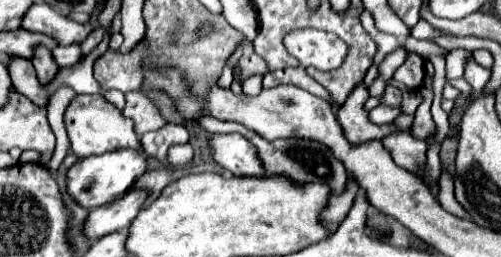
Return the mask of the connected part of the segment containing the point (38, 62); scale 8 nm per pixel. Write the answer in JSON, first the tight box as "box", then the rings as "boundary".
{"box":[31,46,59,84],"boundary":[[[37,46],[35,48],[35,56],[33,56],[31,62],[35,66],[35,72],[39,74],[39,82],[43,82],[43,84],[51,82],[51,78],[55,78],[55,74],[59,72],[59,68],[53,62],[51,50],[47,50],[43,46]]]}

